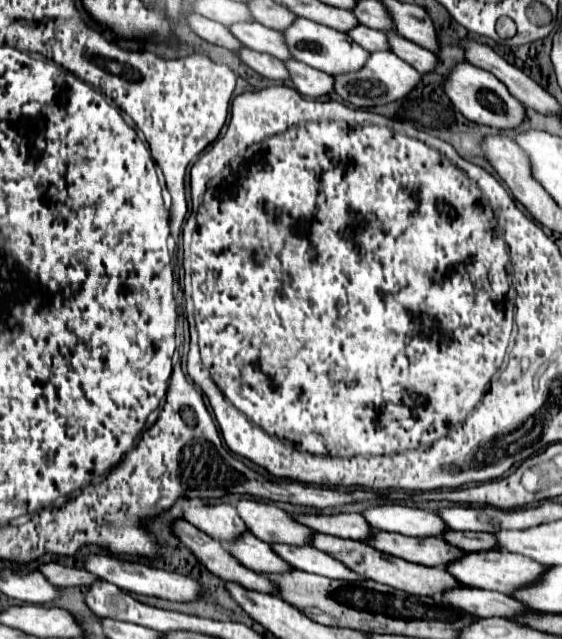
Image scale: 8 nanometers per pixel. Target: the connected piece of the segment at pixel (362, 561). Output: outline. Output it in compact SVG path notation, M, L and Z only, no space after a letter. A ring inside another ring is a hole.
M317 533L311 541L311 545L319 551L329 553L331 557L343 561L349 569L355 569L355 573L361 573L365 579L371 581L383 581L385 585L391 585L395 589L403 589L405 593L415 593L415 595L427 595L427 597L435 597L441 595L445 591L451 589L459 589L463 585L459 585L459 581L455 581L455 577L451 577L451 573L447 573L445 567L425 567L425 565L417 565L417 563L407 563L399 557L387 555L383 551L373 549L371 545L365 545L361 541L351 541L351 539L339 539L333 535L321 535Z

